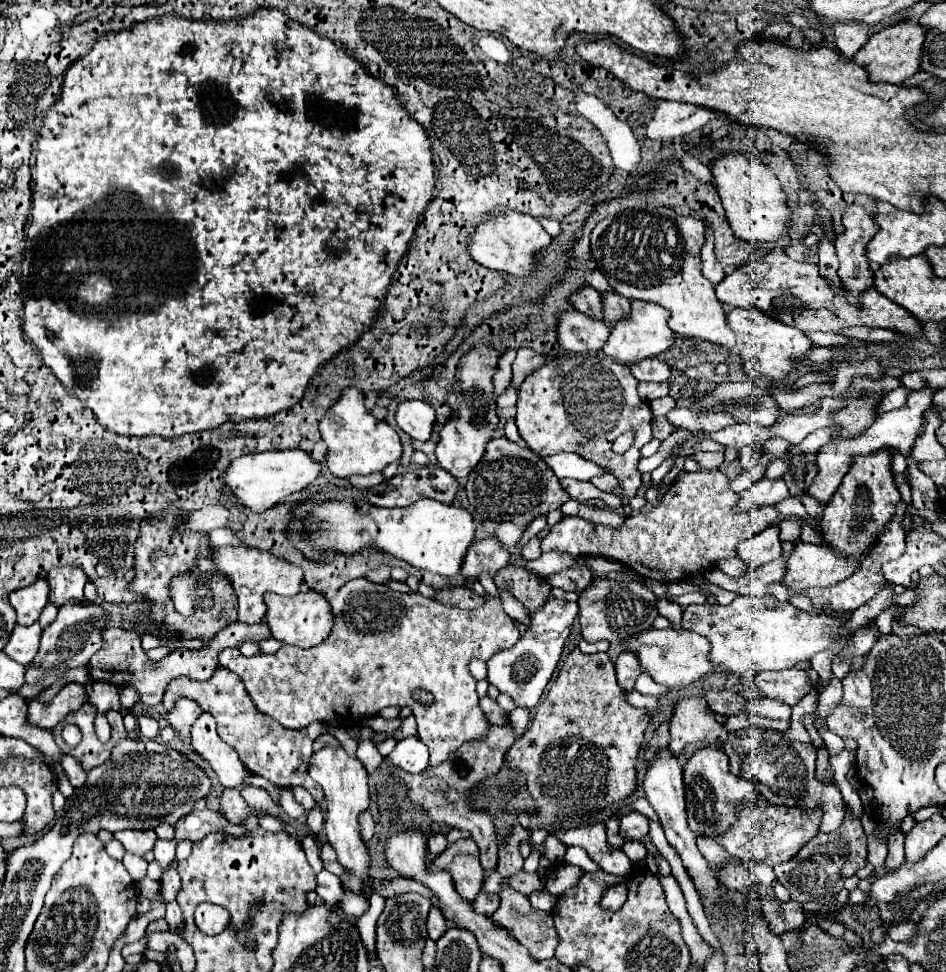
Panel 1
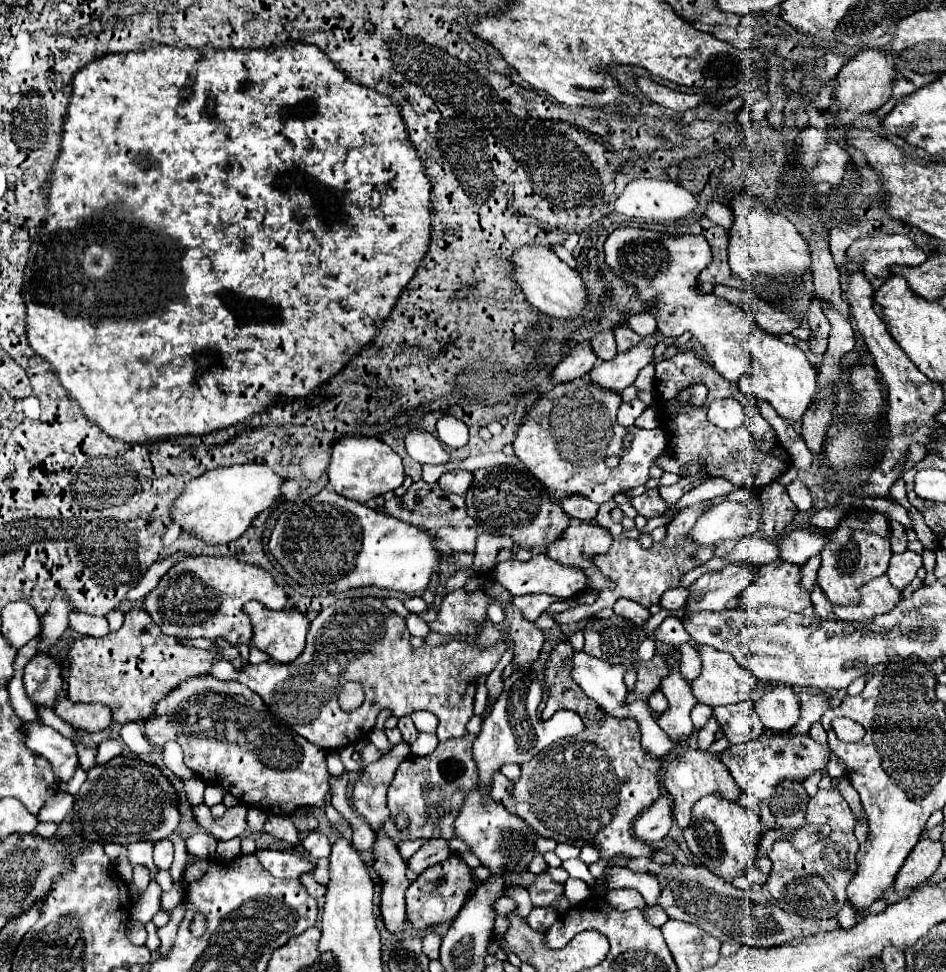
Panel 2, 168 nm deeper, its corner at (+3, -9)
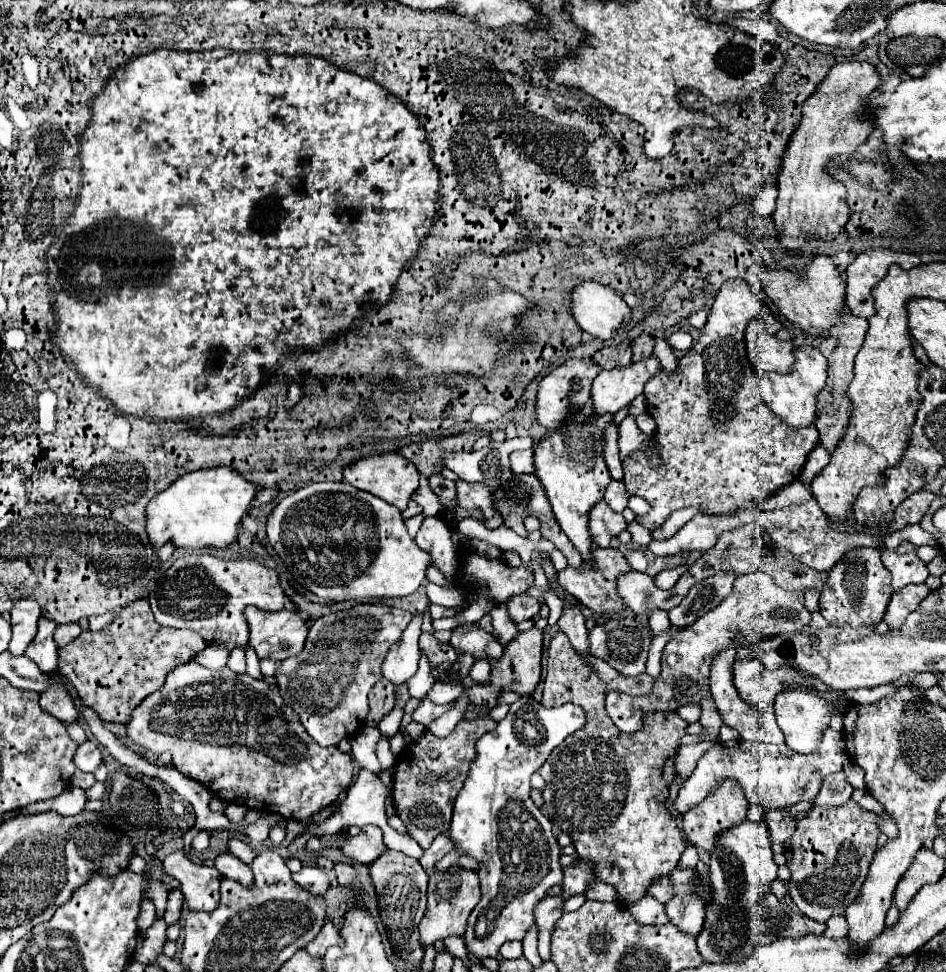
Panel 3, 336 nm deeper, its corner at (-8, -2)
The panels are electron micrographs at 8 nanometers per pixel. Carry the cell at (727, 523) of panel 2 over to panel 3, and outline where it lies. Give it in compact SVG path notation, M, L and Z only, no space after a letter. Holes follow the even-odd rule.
M694 515L678 533L664 541L652 541L648 549L654 555L678 555L688 551L708 551L714 547L716 535L740 527L740 515Z

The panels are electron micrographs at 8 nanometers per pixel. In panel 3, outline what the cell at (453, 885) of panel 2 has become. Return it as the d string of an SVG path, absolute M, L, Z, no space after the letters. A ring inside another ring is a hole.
M450 867L446 871L432 873L428 885L428 907L418 927L422 947L434 945L436 941L442 941L452 935L464 935L468 915L476 907L478 899L480 899L480 885L478 885L478 875L474 875L474 871Z

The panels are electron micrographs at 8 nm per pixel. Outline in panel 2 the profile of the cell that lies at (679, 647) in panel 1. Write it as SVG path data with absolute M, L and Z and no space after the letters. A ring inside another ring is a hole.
M699 646L697 654L703 662L701 674L691 682L691 692L695 696L697 702L701 704L709 704L709 706L725 706L725 704L735 704L735 702L743 702L749 698L749 694L755 690L757 686L757 678L749 672L743 670L743 666L739 666L731 654L727 652L719 652L711 646Z

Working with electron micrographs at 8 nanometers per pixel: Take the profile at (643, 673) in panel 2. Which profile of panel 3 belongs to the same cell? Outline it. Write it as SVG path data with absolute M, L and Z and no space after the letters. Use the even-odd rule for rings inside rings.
M766 573L740 575L734 581L732 593L710 613L696 623L684 627L664 647L662 673L654 681L652 693L646 697L630 697L625 693L610 691L605 699L605 709L622 733L634 733L642 729L642 717L654 711L676 711L686 703L700 705L710 697L710 665L714 657L724 649L738 649L740 645L756 643L758 639L772 639L782 633L802 631L810 623L810 613L804 607L802 595L790 595L774 583Z

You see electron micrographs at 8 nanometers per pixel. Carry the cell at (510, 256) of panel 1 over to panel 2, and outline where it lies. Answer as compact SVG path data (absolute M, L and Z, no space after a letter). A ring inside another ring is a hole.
M525 244L511 254L511 280L519 286L525 298L541 312L557 318L577 318L585 306L585 286L575 270L571 270L555 252L543 244Z

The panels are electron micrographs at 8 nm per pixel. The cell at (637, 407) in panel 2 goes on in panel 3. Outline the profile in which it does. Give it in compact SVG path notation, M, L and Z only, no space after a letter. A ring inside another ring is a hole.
M626 417L620 423L620 457L626 457L628 453L636 451L636 449L646 449L650 453L650 463L652 465L660 465L660 457L654 451L652 439L648 435L642 435L636 427L634 427L634 417Z

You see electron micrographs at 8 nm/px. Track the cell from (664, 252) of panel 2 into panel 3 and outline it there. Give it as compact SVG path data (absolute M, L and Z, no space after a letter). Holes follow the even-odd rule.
M752 319L746 331L748 353L758 371L774 371L774 373L790 373L794 367L792 343L778 341L774 335L766 333L764 323L760 319Z

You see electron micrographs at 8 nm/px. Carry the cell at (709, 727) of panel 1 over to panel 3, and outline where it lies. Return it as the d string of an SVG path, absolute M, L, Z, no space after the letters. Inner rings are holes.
M722 783L722 787L718 787L718 791L714 795L710 795L710 799L706 799L706 803L702 803L702 807L694 807L684 815L682 831L684 831L684 837L688 839L688 843L710 853L714 849L716 837L722 835L724 831L740 825L746 819L746 815L748 815L748 803L742 795L742 789L736 783Z

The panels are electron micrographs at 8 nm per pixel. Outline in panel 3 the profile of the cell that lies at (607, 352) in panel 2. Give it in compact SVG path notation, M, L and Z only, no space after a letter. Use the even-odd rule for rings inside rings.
M626 345L618 347L604 347L602 351L596 351L592 355L594 363L602 369L614 369L614 367L628 367L632 363L632 351Z

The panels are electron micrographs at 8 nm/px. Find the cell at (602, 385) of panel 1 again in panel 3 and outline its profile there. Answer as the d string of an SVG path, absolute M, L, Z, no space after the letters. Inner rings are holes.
M576 413L572 419L566 419L566 423L552 435L544 437L534 447L534 465L536 465L536 477L540 479L546 497L552 505L552 511L562 527L562 531L568 535L568 539L574 543L578 553L582 555L584 563L596 569L594 557L592 557L592 535L588 529L588 515L592 507L604 497L604 491L608 483L612 481L608 467L604 463L602 455L602 433L604 427L612 415L604 415L602 419L594 419L594 413L586 417L584 413Z

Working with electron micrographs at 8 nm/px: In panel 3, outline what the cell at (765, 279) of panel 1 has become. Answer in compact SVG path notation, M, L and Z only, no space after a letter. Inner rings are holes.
M744 279L726 281L710 307L708 321L698 343L680 359L678 371L674 375L658 371L658 375L646 383L646 411L658 425L652 443L664 465L652 467L646 451L632 451L622 459L622 467L628 493L650 503L650 511L646 515L636 515L636 521L648 531L662 527L670 513L684 507L698 507L698 511L704 515L728 515L742 509L756 511L756 503L766 501L780 487L798 479L810 451L818 445L816 427L802 431L790 431L790 427L782 427L782 423L774 419L770 407L766 407L764 399L754 393L754 387L758 387L758 375L750 363L750 357L742 355L744 333L754 317L764 321L768 333L782 329L780 321L774 319L766 305L754 309L754 293Z

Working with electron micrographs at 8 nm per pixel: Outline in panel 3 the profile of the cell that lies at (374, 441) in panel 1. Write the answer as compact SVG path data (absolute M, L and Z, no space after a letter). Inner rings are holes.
M384 453L384 455L376 455L376 457L366 457L356 461L354 465L344 469L344 481L358 487L360 491L368 491L380 499L384 499L386 503L398 507L400 511L404 511L408 507L408 503L412 501L412 495L418 489L418 469L404 459L400 453Z

